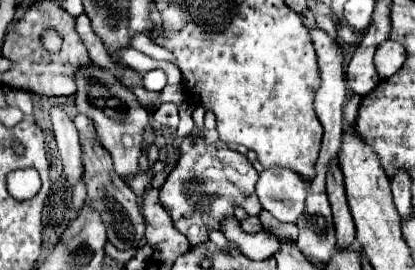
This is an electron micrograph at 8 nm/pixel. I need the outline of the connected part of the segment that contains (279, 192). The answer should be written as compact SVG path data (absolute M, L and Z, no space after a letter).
M271 167L259 173L257 197L261 207L281 223L297 223L305 209L309 183L291 169Z

